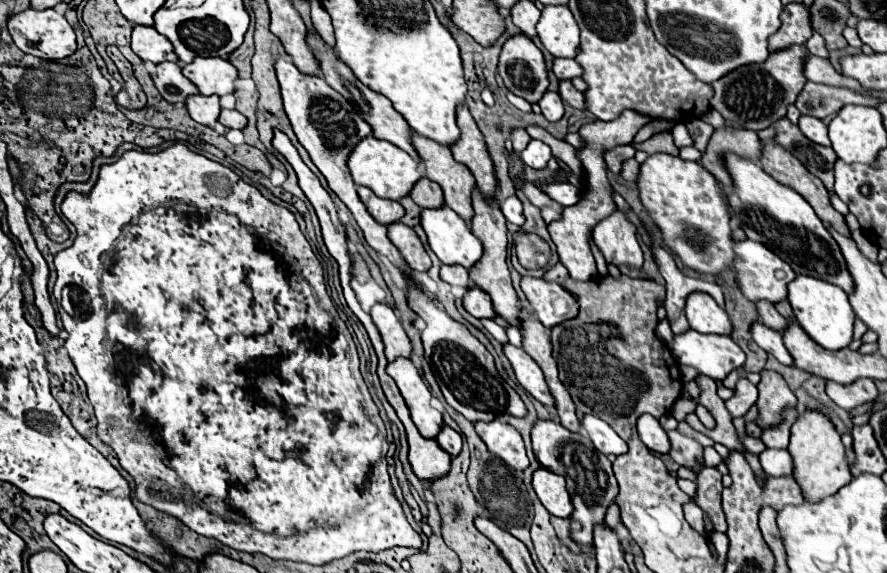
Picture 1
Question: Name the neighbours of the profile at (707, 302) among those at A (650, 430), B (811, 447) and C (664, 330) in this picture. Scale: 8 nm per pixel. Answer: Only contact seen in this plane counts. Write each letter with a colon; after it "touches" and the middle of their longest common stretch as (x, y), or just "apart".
A: apart
B: apart
C: apart

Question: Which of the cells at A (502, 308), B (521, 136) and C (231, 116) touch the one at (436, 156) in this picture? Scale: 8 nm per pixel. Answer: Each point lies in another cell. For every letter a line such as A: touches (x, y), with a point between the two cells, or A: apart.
A: touches (472, 206)
B: apart
C: apart

